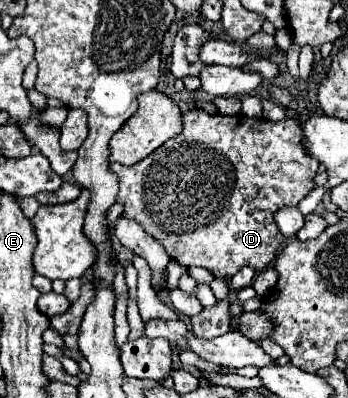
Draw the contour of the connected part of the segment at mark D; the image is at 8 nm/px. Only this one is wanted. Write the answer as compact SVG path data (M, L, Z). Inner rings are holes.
M198 107L190 109L190 111L184 113L184 129L182 129L182 133L178 137L172 137L162 147L158 147L154 153L150 153L148 157L144 157L142 161L134 163L130 167L110 163L110 171L120 181L116 203L124 205L122 217L138 221L150 237L154 237L156 241L162 243L168 257L178 261L184 267L204 267L204 269L212 271L214 277L218 277L218 279L230 279L242 267L250 267L256 273L260 273L260 271L270 267L270 263L278 257L278 253L284 247L284 235L278 231L278 225L274 225L274 213L278 209L282 209L282 207L298 205L300 199L304 199L314 189L314 175L318 173L320 163L314 161L312 157L306 157L300 139L302 139L302 131L300 131L300 127L298 127L298 123L294 119L284 119L284 121L274 123L274 121L266 121L266 119L252 119L252 117L246 117L242 113L238 113L238 115L222 115L222 113L210 115L210 113L206 113L204 109L198 109Z

